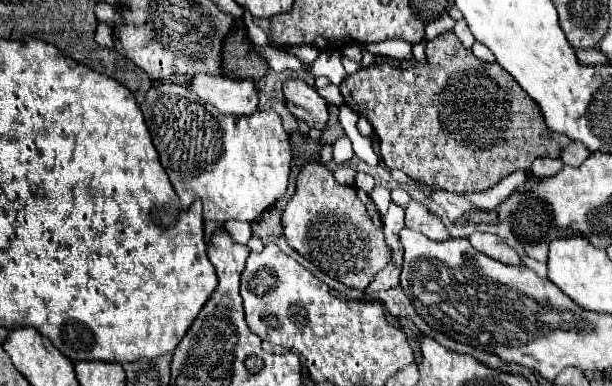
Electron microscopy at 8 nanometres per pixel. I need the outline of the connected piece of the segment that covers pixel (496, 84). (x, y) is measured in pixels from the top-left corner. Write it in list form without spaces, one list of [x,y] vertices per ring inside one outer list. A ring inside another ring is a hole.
[[[453,31],[449,33],[443,33],[439,37],[435,37],[433,41],[425,41],[425,55],[427,59],[423,63],[415,63],[413,67],[409,69],[401,69],[401,67],[393,67],[389,63],[373,63],[371,67],[363,67],[359,69],[357,73],[349,75],[341,85],[341,95],[345,99],[345,103],[357,111],[359,115],[365,115],[367,121],[371,123],[375,135],[379,137],[379,147],[381,147],[381,159],[383,163],[393,171],[393,169],[401,169],[405,171],[407,175],[411,175],[413,179],[425,183],[427,187],[437,187],[437,189],[443,189],[443,191],[449,191],[449,193],[473,193],[473,191],[484,191],[491,186],[498,183],[501,179],[512,173],[517,169],[530,169],[533,160],[538,156],[532,153],[546,153],[551,158],[559,158],[560,152],[571,143],[571,139],[567,139],[565,135],[559,135],[559,133],[553,133],[553,131],[547,131],[547,125],[543,123],[541,115],[539,115],[539,107],[535,105],[535,101],[515,83],[515,79],[511,79],[511,75],[499,67],[497,63],[485,63],[485,61],[479,61],[471,49],[465,49],[459,39],[455,37]]]

